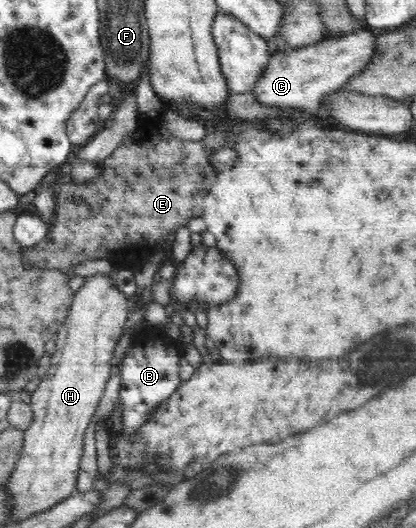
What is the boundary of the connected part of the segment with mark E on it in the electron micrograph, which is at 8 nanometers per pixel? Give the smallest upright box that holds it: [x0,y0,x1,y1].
[21,114,229,274]

